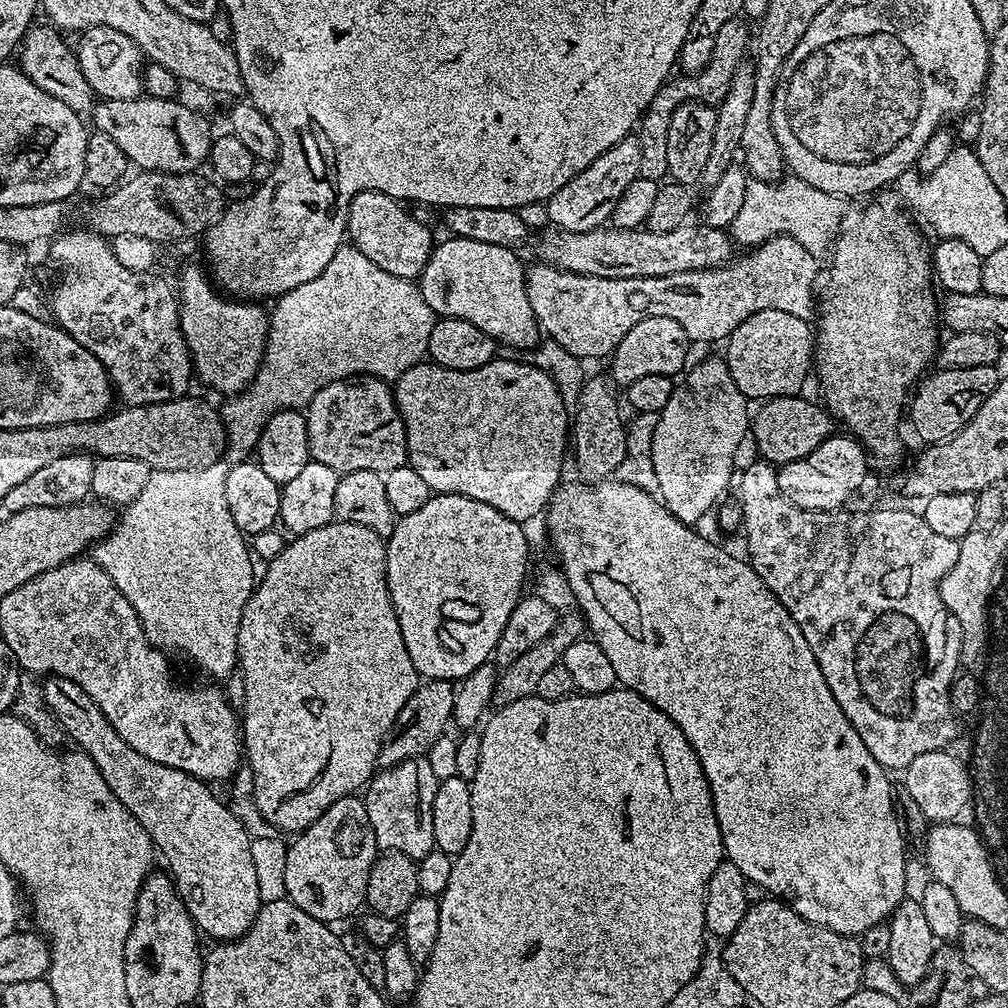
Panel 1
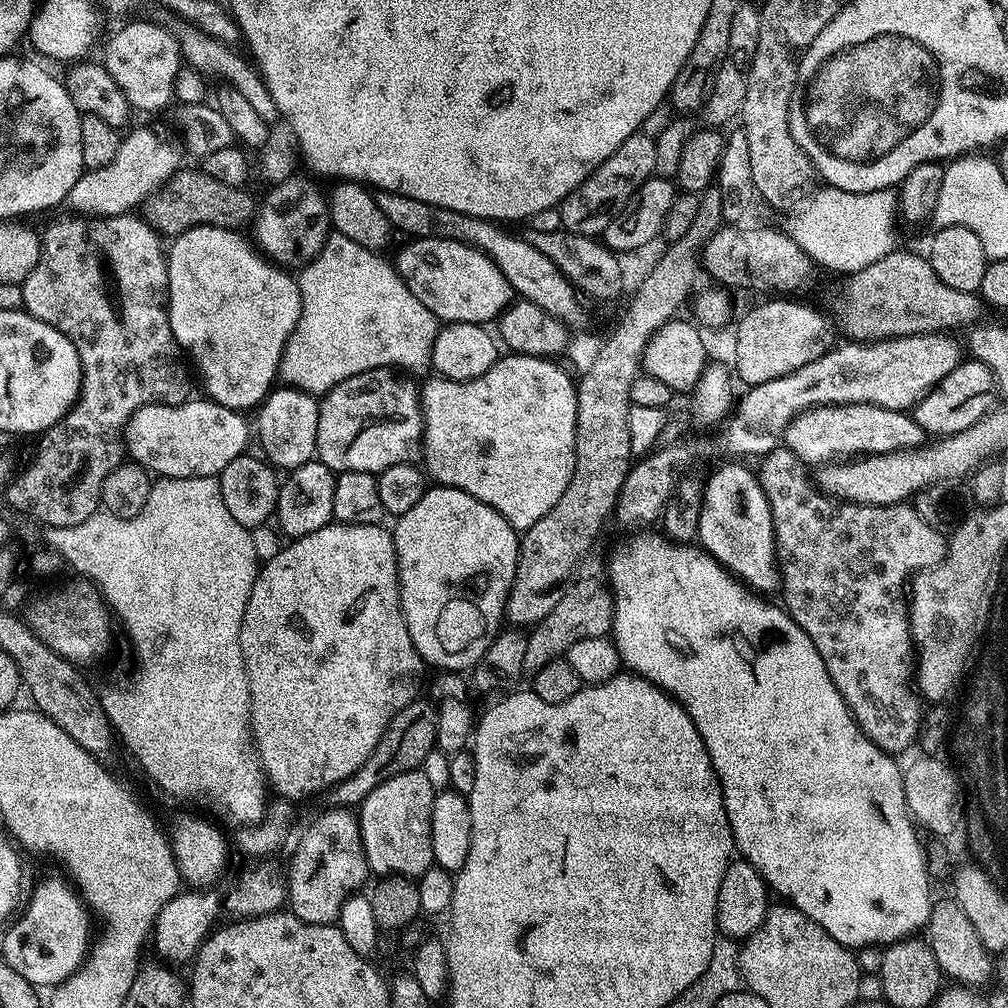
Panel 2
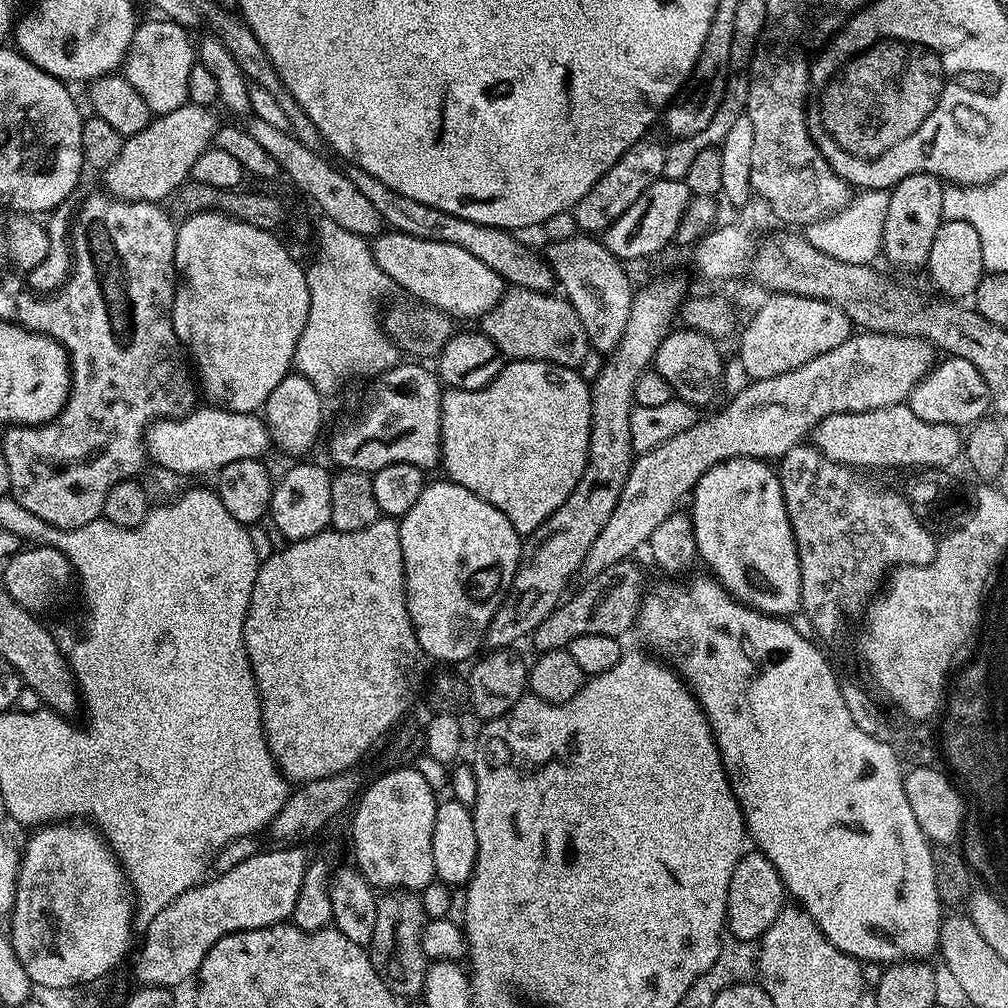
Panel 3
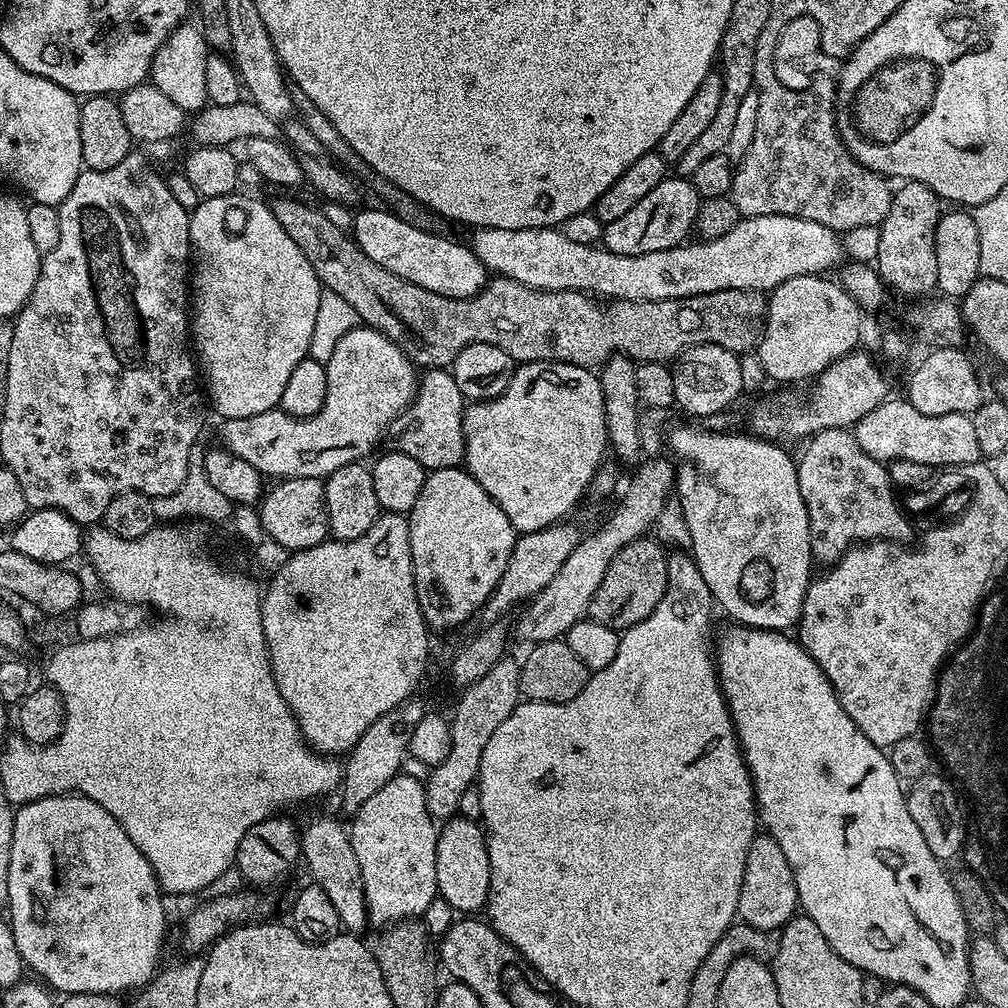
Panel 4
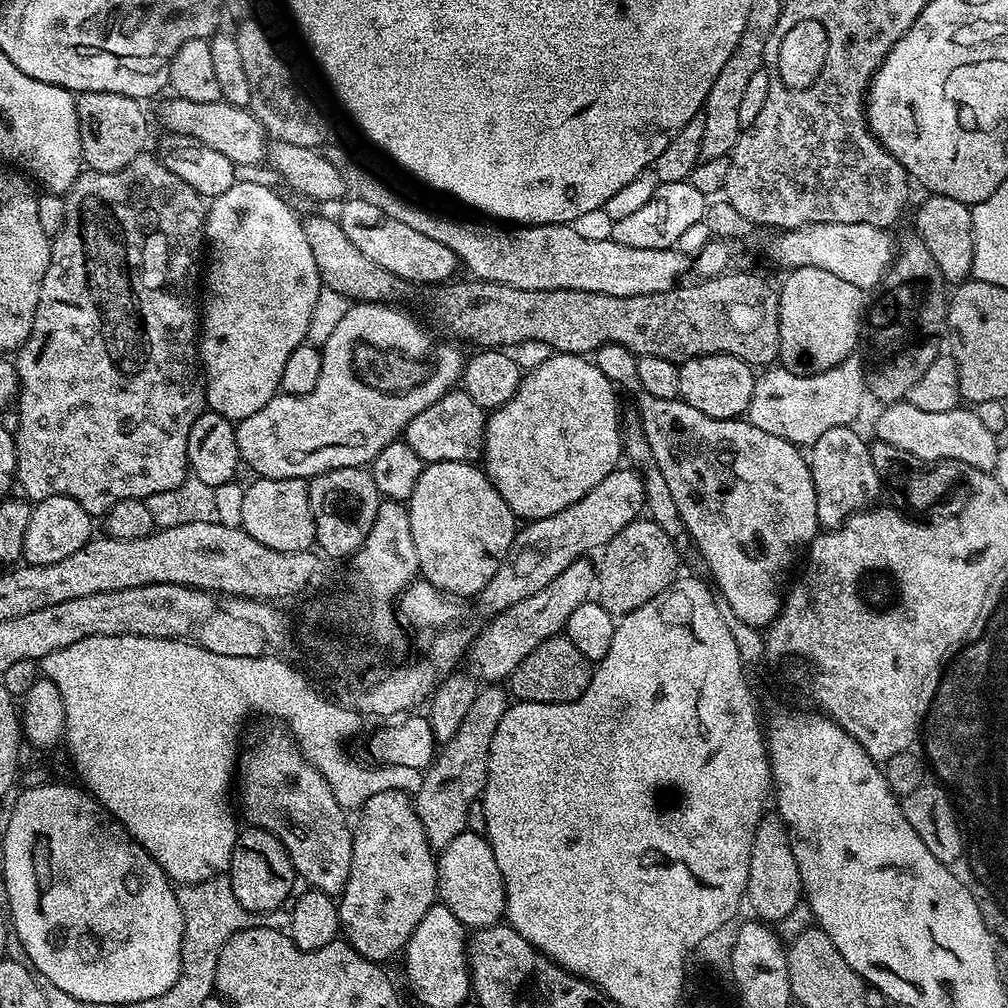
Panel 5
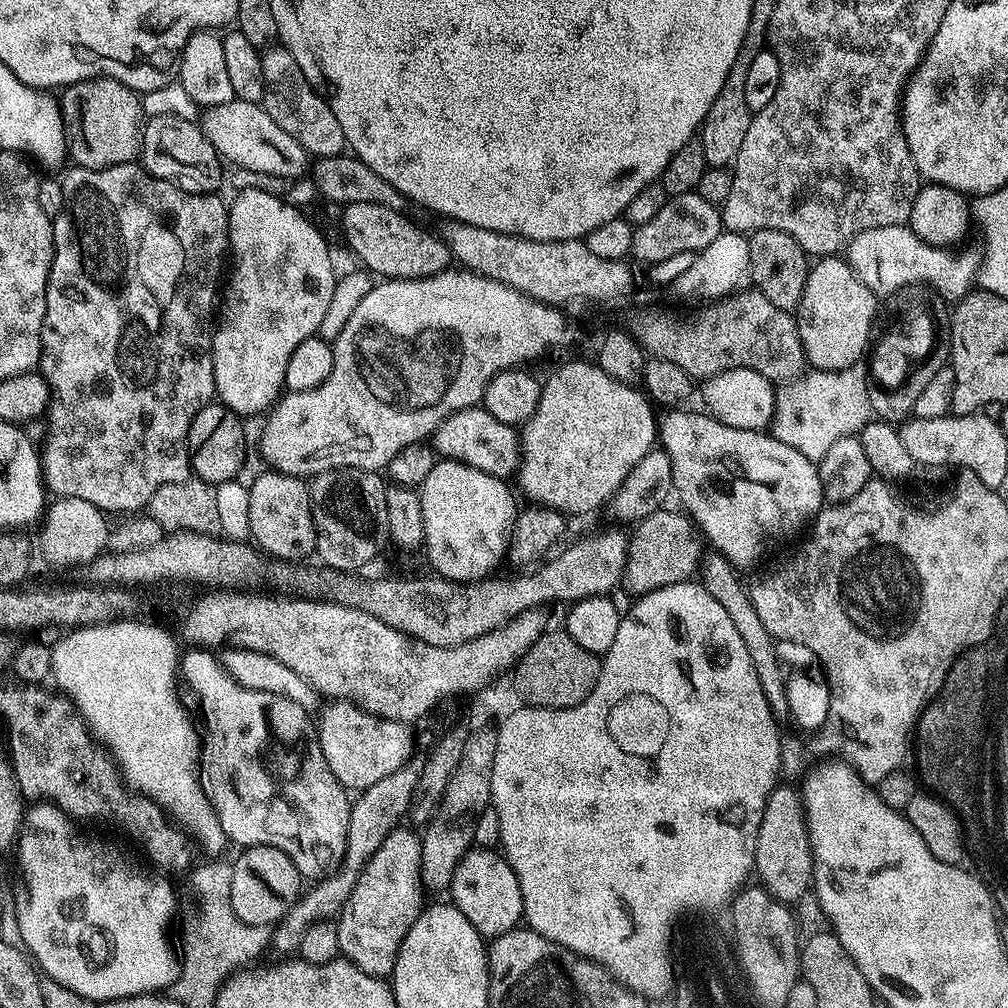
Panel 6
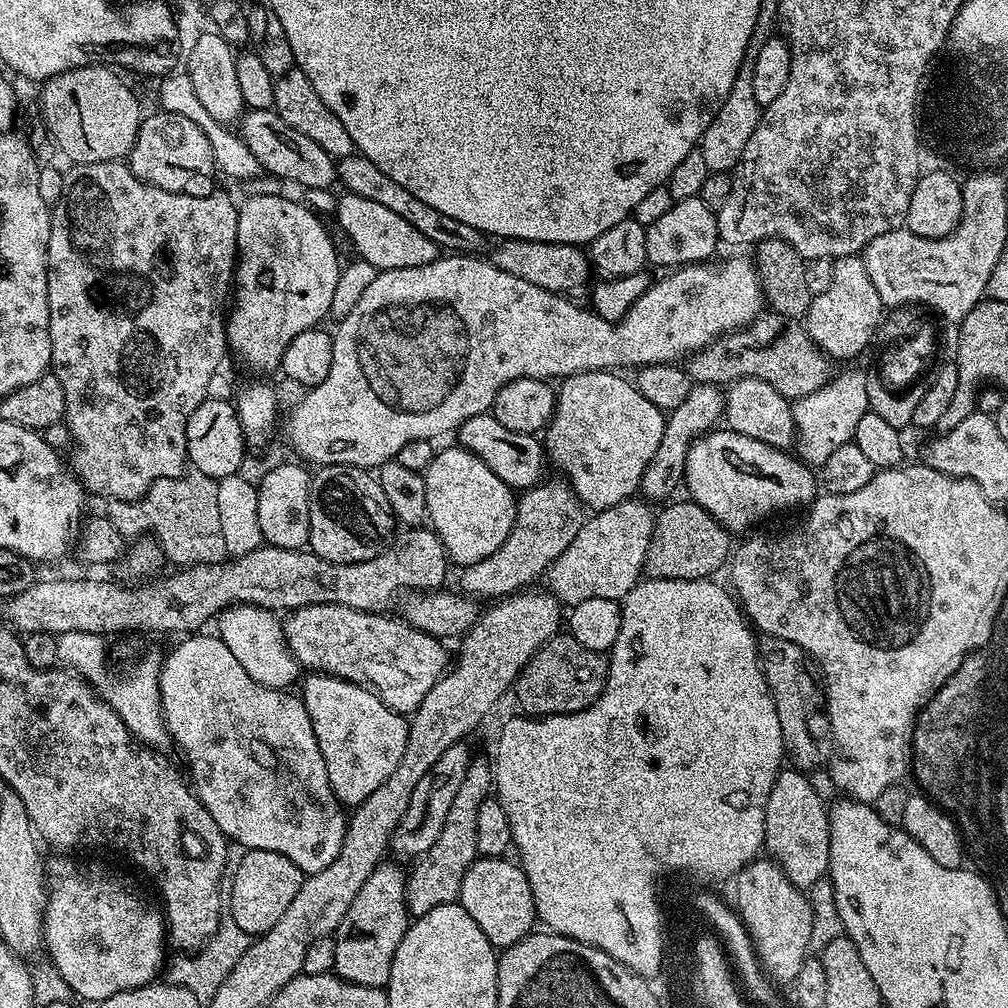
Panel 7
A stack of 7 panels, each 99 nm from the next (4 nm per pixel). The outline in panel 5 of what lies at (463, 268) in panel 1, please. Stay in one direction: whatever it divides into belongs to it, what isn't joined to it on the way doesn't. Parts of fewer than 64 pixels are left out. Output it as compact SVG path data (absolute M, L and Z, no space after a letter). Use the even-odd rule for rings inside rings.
M348 198L343 201L344 209L338 213L342 230L346 230L346 238L371 258L378 262L385 270L390 270L398 278L411 282L413 285L432 284L431 286L444 286L453 279L456 268L461 267L460 260L447 246L441 246L423 234L417 234L406 222L389 220L382 210L370 206L369 202L359 198Z

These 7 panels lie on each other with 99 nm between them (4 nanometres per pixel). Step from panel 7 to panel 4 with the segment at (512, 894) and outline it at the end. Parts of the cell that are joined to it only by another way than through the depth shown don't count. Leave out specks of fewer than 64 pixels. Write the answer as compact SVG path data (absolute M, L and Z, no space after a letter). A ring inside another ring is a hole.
M459 814L443 821L436 834L436 891L457 913L476 914L488 903L490 890L490 858L484 841L484 829L475 820Z

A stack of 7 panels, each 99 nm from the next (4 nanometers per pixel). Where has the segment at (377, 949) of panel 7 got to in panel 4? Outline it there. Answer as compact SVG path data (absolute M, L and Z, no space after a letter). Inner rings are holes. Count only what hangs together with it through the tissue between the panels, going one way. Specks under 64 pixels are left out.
M403 774L390 778L380 790L363 802L350 822L354 858L358 858L358 870L362 870L362 886L366 890L369 925L391 926L402 920L423 917L426 906L438 898L434 874L438 824L428 813L425 785Z

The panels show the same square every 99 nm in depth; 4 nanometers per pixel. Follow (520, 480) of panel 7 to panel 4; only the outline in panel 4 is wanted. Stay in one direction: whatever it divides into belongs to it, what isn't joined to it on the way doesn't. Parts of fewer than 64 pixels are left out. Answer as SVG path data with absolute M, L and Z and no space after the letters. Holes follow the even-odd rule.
M429 368L419 377L416 398L396 418L395 451L410 454L426 470L455 468L464 463L464 410L466 401L451 371Z

